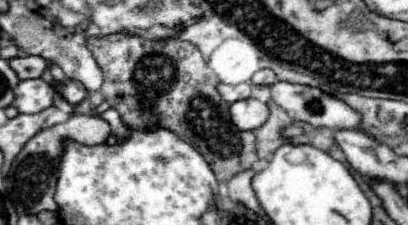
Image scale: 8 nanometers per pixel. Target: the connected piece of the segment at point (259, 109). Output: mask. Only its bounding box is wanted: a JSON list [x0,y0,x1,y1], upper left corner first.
[229,99,269,131]

